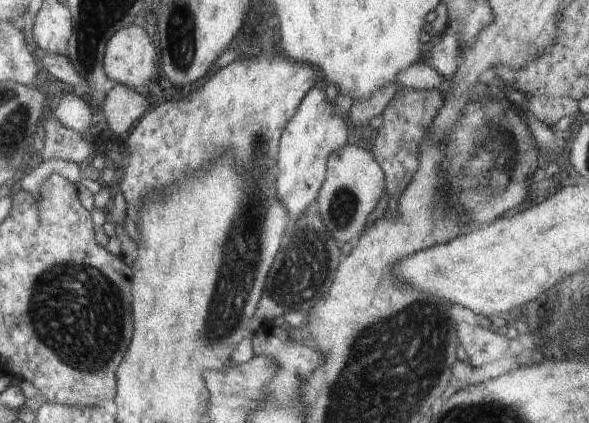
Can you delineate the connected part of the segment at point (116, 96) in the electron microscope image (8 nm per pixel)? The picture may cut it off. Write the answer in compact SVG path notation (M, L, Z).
M118 83L105 92L102 114L107 126L114 134L124 134L133 128L149 110L146 98L133 88Z

